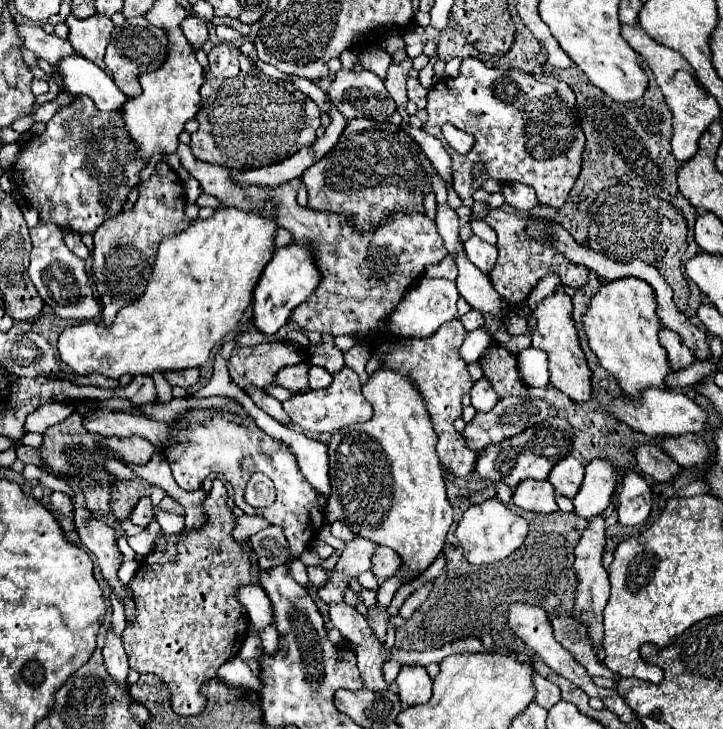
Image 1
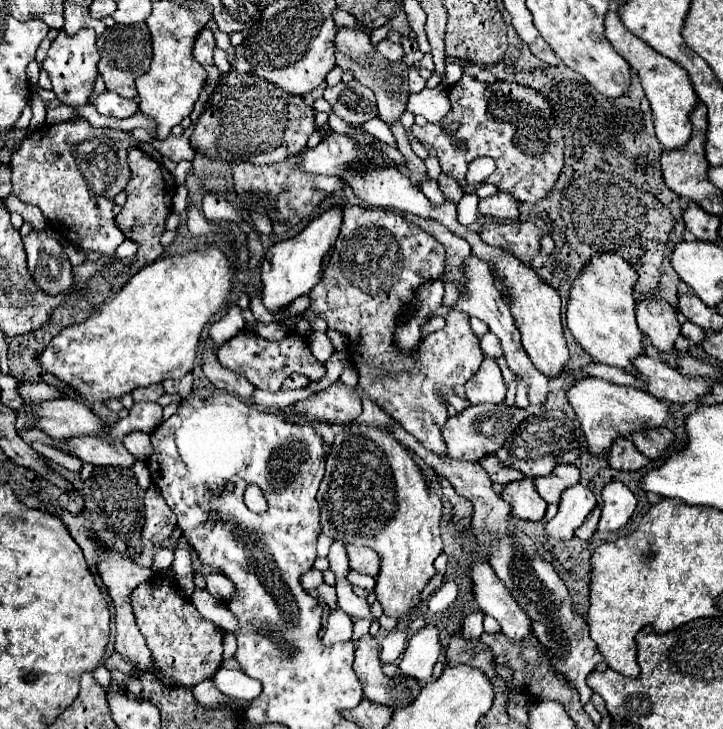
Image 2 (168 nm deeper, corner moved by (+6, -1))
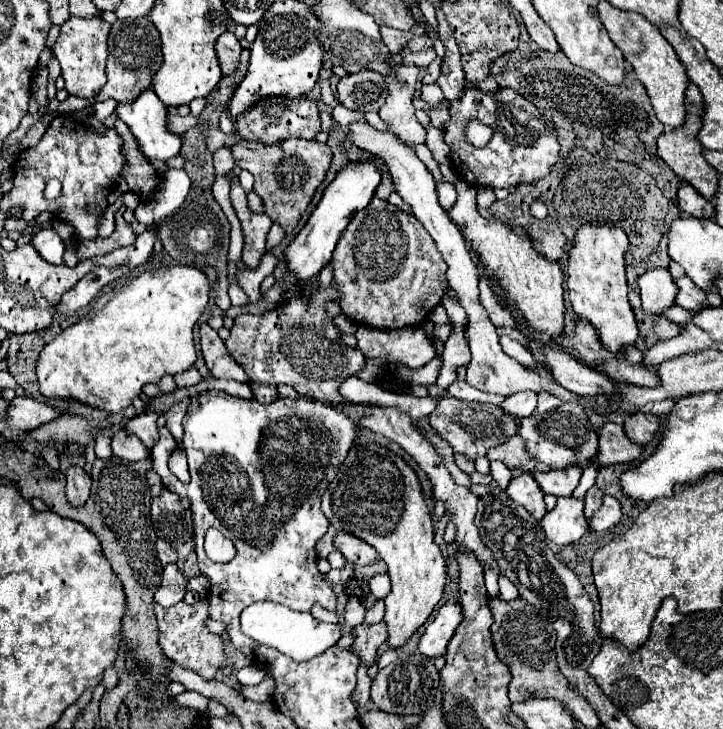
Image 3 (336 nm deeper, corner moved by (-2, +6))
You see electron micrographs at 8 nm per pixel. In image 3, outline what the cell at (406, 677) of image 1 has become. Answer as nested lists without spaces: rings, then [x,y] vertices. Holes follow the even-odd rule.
[[[444,603],[438,609],[436,619],[426,627],[422,639],[420,639],[420,653],[428,657],[440,657],[446,655],[446,645],[452,639],[456,627],[462,621],[462,607],[460,603]]]

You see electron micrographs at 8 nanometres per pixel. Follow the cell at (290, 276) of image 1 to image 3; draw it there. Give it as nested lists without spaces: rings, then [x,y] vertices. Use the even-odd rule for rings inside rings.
[[[350,161],[334,177],[334,181],[324,189],[324,195],[322,195],[320,203],[316,205],[316,209],[312,211],[304,229],[296,235],[296,239],[284,251],[288,269],[296,277],[312,279],[322,271],[322,267],[326,267],[330,263],[332,251],[340,239],[340,233],[346,229],[350,219],[370,203],[376,187],[380,185],[380,177],[382,177],[382,171],[372,161]]]

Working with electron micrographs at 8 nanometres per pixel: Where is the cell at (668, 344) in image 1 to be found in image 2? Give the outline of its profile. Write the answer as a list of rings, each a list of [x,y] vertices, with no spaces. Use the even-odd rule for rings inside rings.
[[[648,296],[636,304],[636,320],[648,342],[660,352],[674,352],[676,338],[680,336],[680,324],[676,310],[662,298]]]

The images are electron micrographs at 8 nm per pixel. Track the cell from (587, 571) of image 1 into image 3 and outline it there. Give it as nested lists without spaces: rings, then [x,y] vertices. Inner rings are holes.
[[[590,487],[590,489],[588,489],[588,493],[586,493],[586,497],[584,497],[584,515],[586,515],[586,517],[592,517],[592,513],[594,513],[596,509],[600,509],[602,497],[604,497],[604,493],[602,493],[598,487]]]

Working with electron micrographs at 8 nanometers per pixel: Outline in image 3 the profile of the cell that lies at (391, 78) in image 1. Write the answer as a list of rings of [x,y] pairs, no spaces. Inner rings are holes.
[[[380,27],[380,35],[390,53],[398,53],[400,47],[412,39],[410,33],[400,33],[398,29],[392,29],[392,27]]]

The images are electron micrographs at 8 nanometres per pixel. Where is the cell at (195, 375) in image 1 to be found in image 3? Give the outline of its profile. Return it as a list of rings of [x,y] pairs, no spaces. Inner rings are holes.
[[[190,367],[190,369],[184,371],[184,373],[176,373],[176,375],[174,375],[174,381],[176,381],[178,387],[192,387],[192,385],[200,383],[202,377],[200,377],[200,373],[198,373],[196,367]]]

